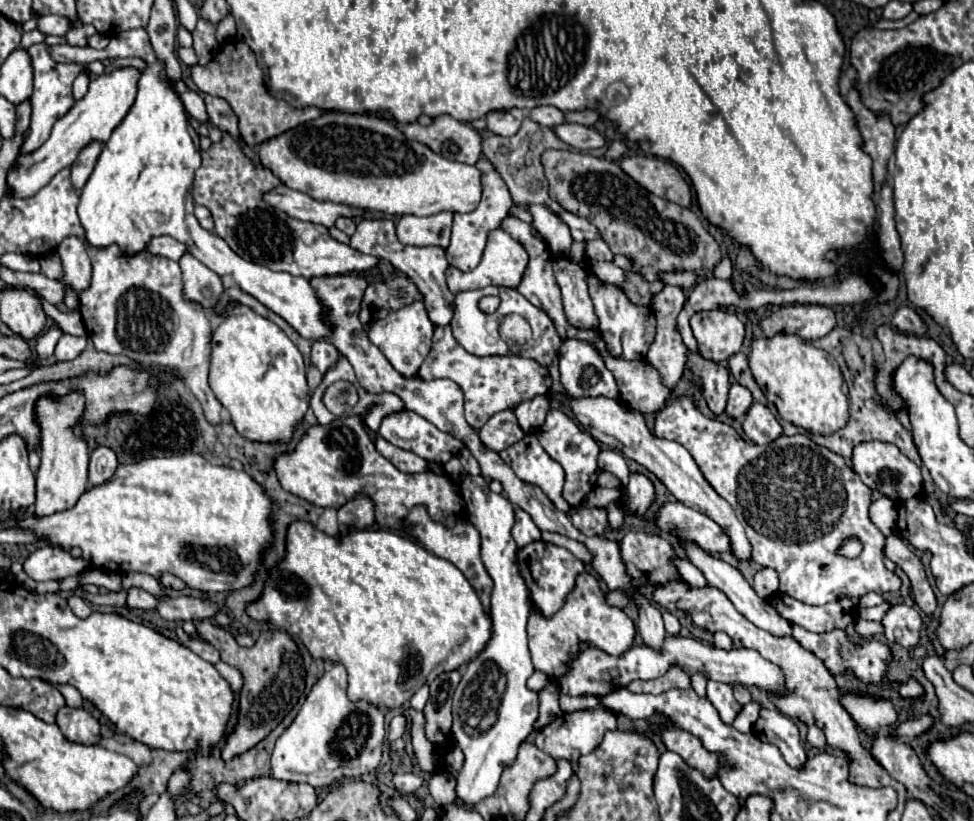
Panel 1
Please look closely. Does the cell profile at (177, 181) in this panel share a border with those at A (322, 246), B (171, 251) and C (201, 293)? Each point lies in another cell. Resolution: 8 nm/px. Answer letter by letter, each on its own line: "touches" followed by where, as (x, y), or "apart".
A: touches (256, 262)
B: touches (171, 236)
C: touches (205, 264)

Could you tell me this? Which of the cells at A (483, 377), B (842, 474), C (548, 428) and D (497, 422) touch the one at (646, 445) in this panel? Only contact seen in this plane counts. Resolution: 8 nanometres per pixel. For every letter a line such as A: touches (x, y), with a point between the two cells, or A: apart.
A: touches (530, 398)
B: touches (711, 486)
C: touches (544, 420)
D: touches (516, 422)

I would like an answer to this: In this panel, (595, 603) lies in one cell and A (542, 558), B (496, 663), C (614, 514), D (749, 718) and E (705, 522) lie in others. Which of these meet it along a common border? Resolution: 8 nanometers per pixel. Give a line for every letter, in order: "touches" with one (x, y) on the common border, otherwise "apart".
A: touches (565, 600)
B: touches (527, 640)
C: apart
D: apart
E: apart

